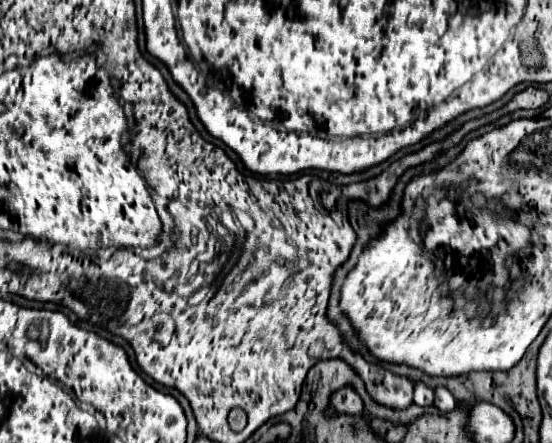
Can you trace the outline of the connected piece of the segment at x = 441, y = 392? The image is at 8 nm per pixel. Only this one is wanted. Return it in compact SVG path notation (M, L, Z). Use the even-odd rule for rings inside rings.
M438 386L435 389L434 406L441 411L452 412L456 407L456 401L451 392L444 386Z

